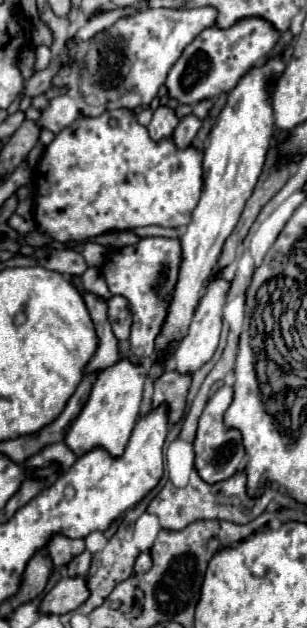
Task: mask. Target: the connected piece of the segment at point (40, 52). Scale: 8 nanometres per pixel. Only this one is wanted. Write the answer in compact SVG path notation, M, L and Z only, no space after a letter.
M40 46L38 48L35 48L35 63L34 63L34 70L42 70L48 66L50 63L52 56L51 56L51 50L47 46Z

